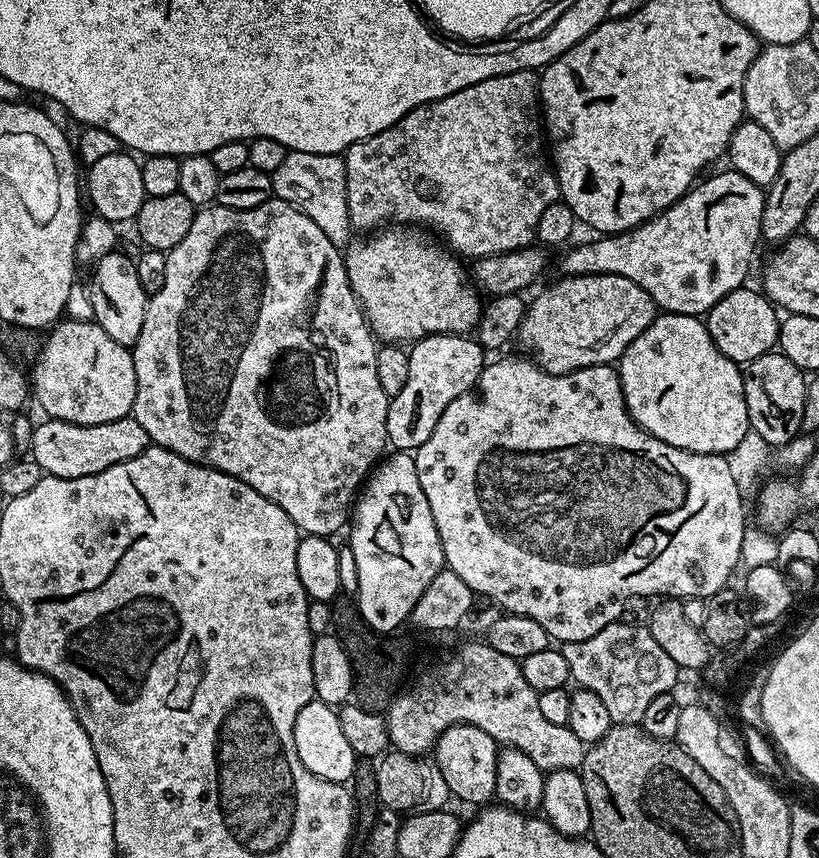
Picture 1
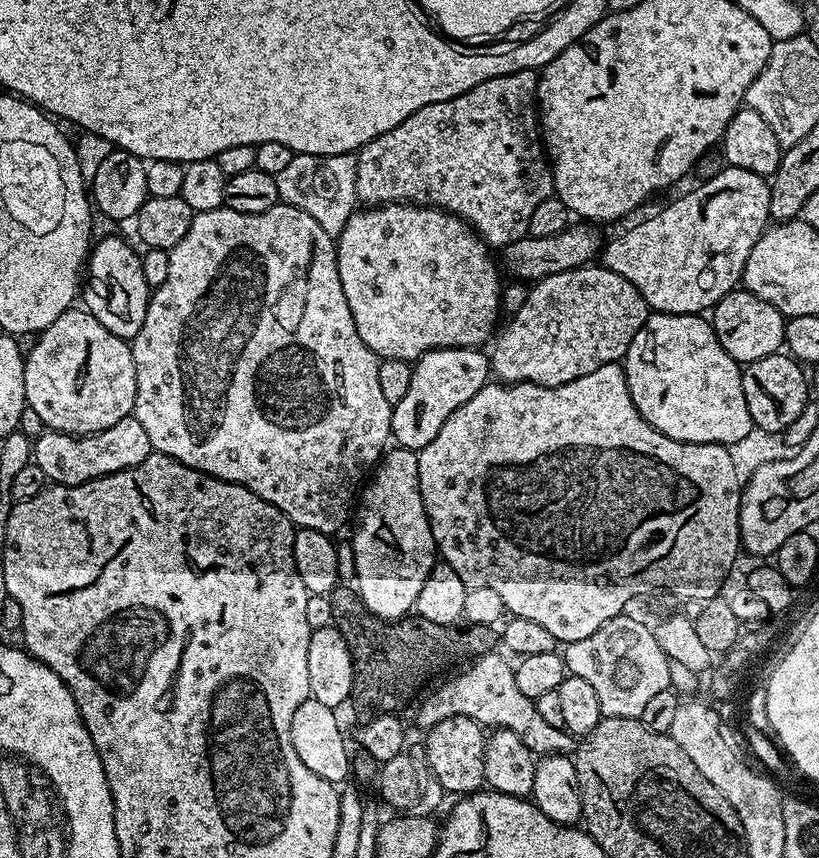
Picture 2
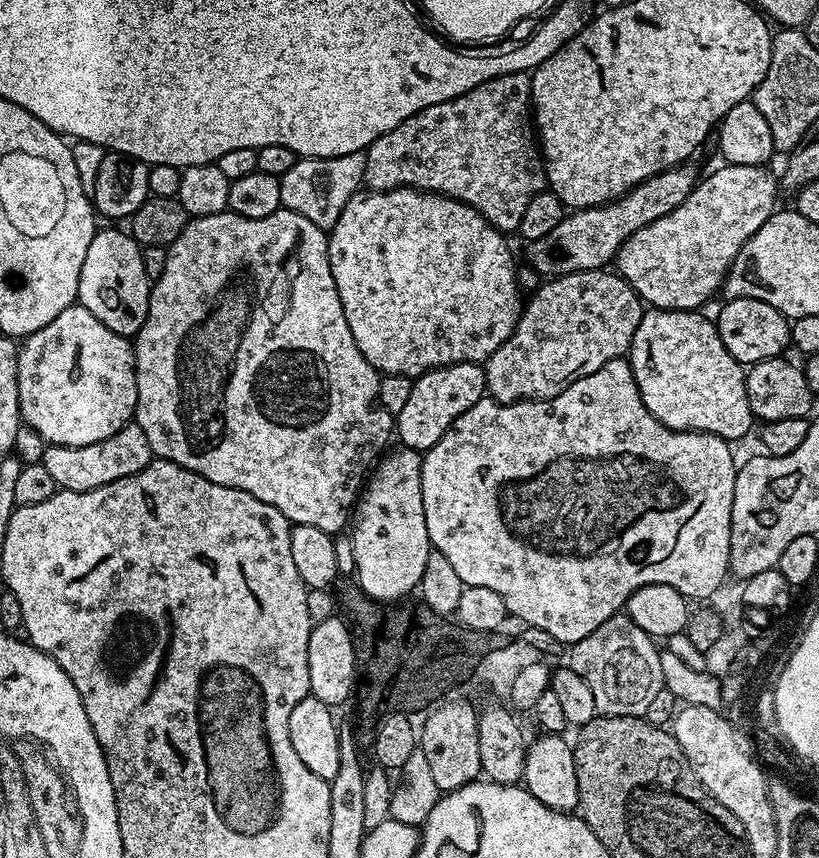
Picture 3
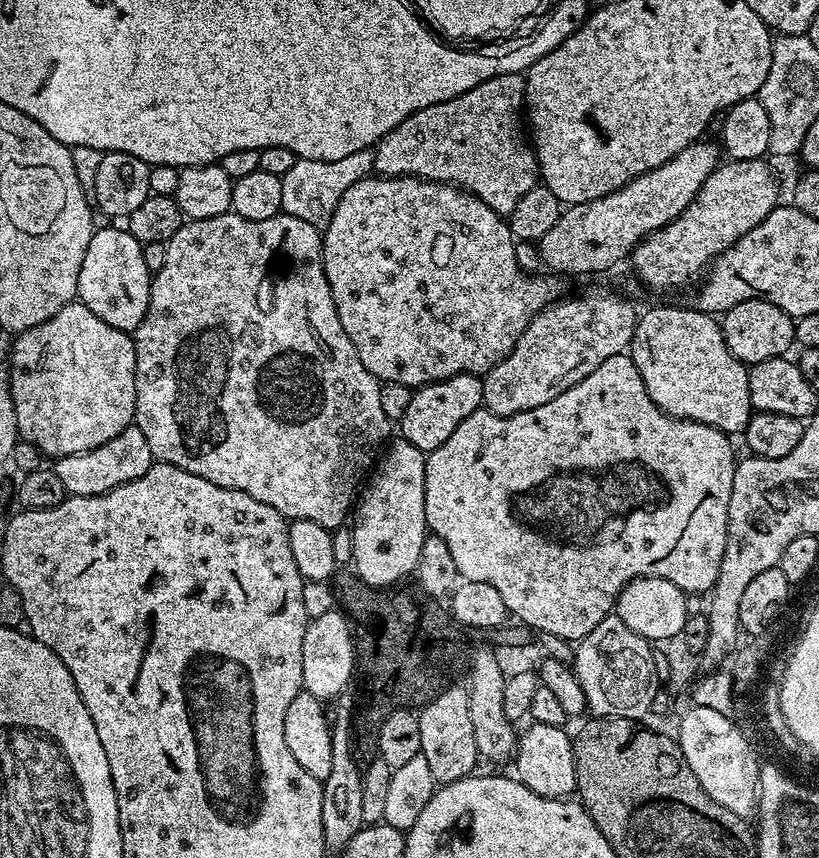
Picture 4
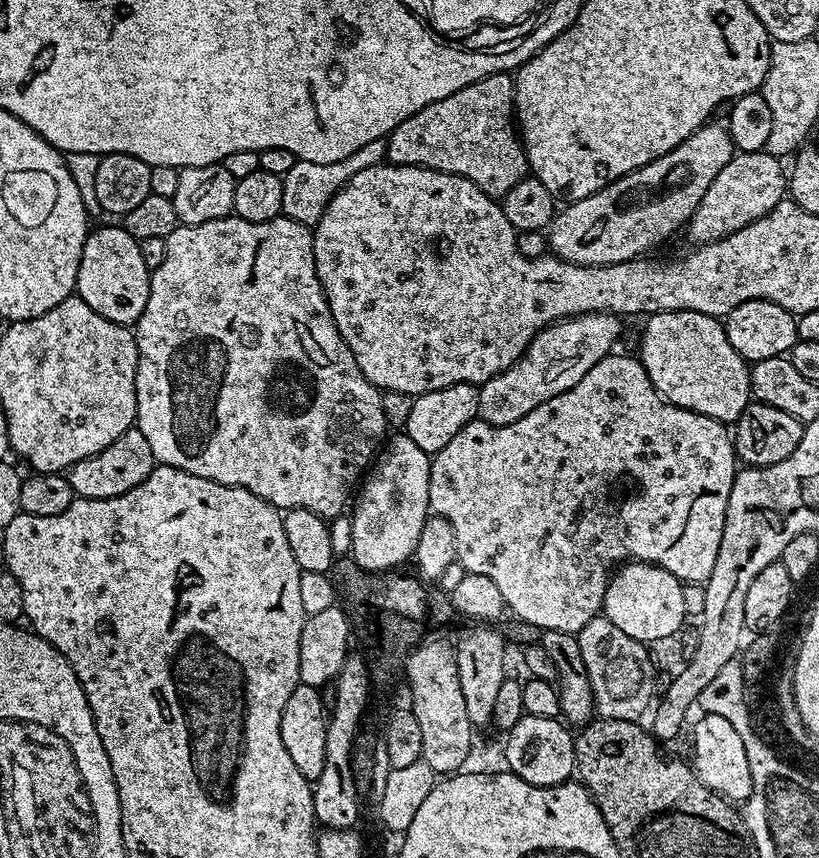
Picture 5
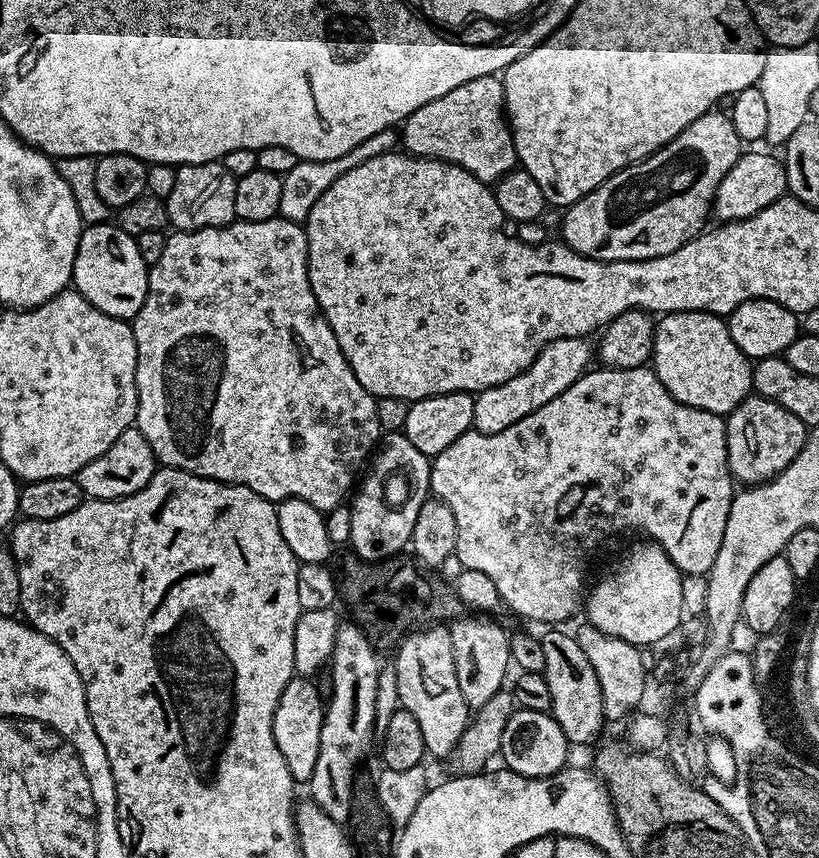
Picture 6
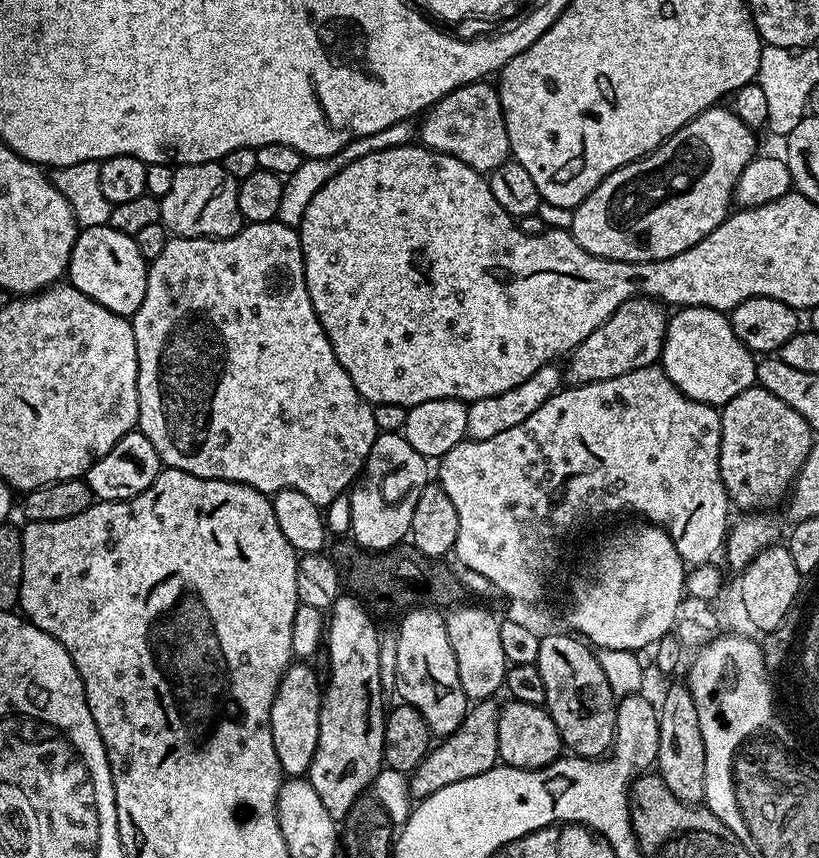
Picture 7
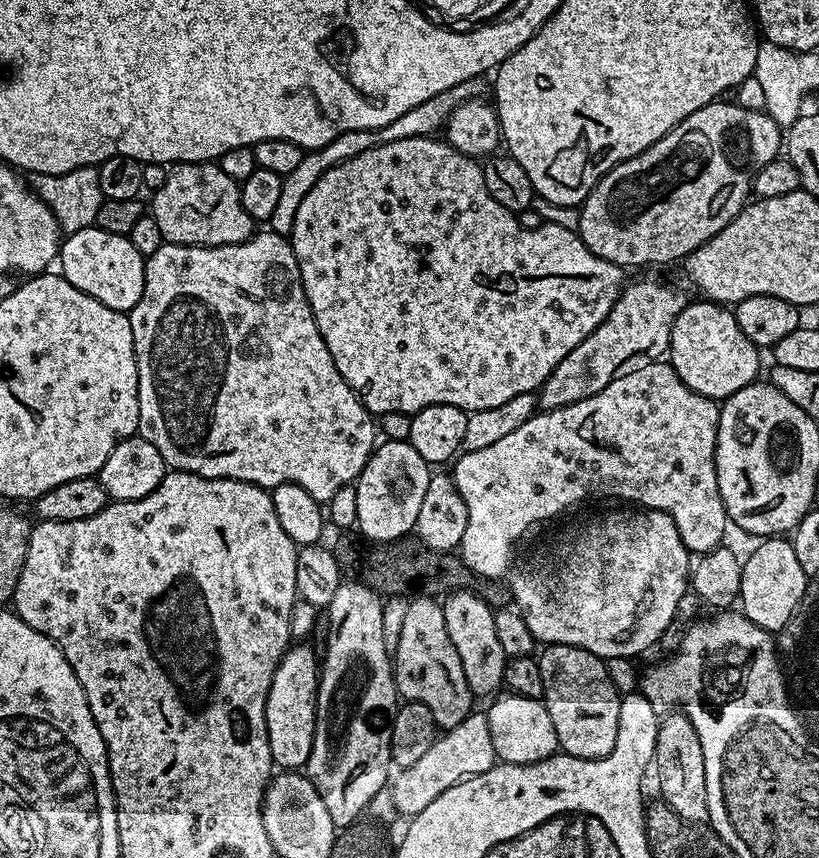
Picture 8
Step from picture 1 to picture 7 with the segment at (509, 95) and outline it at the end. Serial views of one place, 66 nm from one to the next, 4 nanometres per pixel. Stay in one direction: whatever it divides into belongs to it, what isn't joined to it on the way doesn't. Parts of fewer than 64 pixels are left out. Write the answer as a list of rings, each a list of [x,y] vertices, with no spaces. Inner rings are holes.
[[[488,82],[463,84],[453,92],[447,92],[438,103],[423,113],[418,124],[418,140],[425,148],[450,154],[474,171],[487,174],[510,158],[512,147],[506,134],[504,111],[499,91]]]

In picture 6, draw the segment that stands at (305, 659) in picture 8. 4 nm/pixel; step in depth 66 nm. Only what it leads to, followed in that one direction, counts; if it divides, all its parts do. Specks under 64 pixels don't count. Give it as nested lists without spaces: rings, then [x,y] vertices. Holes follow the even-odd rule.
[[[293,676],[286,690],[282,690],[282,698],[278,698],[278,710],[274,710],[274,742],[278,742],[278,750],[282,750],[286,766],[290,766],[292,779],[300,786],[311,781],[322,738],[326,700],[323,695],[320,697],[320,688],[316,682],[307,676]]]

